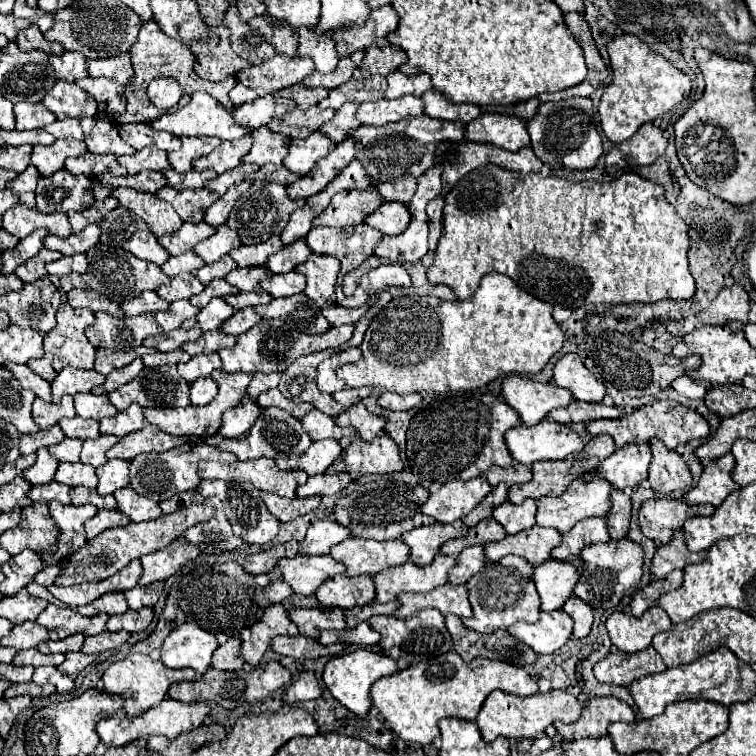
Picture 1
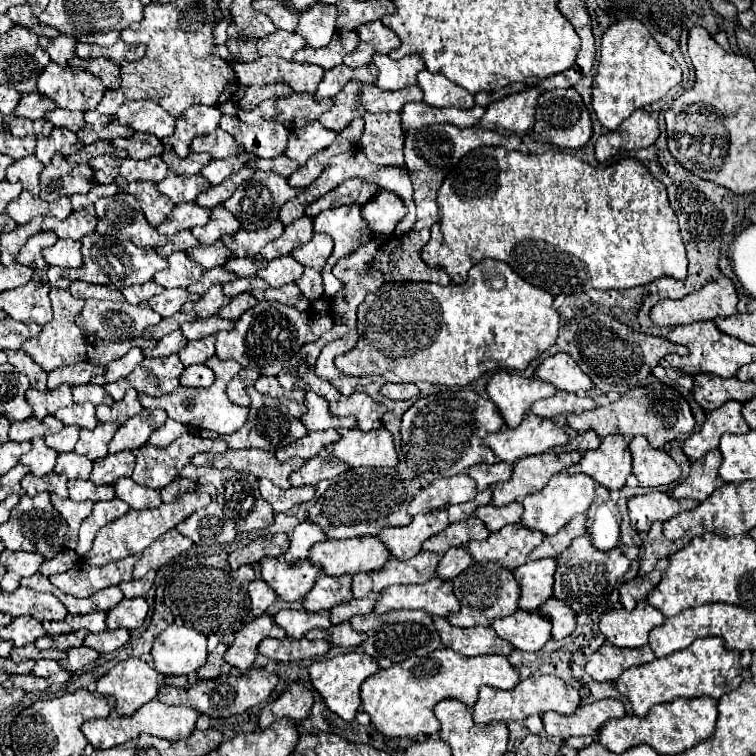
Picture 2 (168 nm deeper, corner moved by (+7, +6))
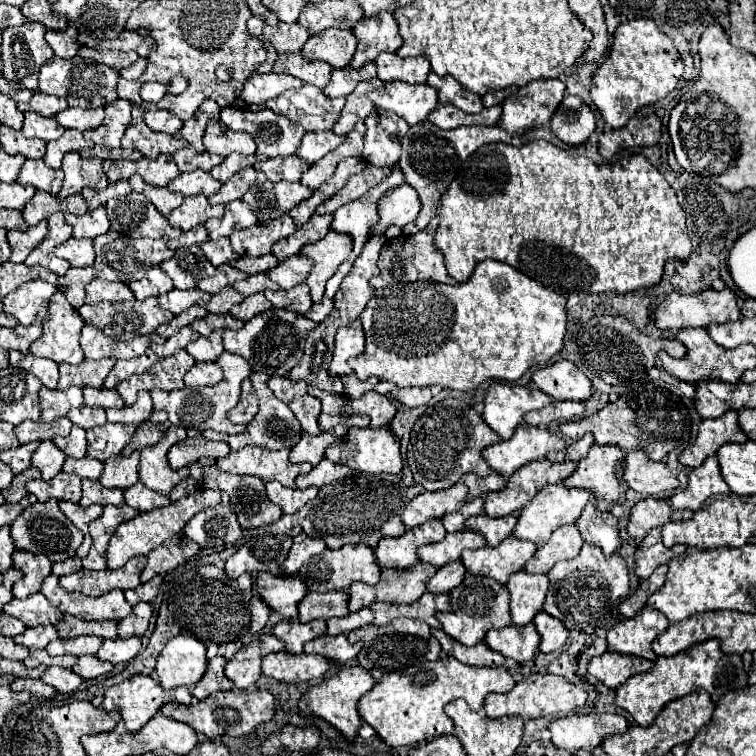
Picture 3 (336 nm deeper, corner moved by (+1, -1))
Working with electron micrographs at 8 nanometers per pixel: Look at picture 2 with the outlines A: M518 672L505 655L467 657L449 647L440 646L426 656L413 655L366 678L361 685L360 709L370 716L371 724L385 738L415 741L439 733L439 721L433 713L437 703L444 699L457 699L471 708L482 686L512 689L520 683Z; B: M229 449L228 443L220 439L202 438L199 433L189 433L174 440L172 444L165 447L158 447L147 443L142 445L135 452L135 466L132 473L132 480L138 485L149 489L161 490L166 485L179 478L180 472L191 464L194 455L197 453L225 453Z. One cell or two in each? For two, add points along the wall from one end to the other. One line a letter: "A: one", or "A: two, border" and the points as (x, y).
A: one
B: one

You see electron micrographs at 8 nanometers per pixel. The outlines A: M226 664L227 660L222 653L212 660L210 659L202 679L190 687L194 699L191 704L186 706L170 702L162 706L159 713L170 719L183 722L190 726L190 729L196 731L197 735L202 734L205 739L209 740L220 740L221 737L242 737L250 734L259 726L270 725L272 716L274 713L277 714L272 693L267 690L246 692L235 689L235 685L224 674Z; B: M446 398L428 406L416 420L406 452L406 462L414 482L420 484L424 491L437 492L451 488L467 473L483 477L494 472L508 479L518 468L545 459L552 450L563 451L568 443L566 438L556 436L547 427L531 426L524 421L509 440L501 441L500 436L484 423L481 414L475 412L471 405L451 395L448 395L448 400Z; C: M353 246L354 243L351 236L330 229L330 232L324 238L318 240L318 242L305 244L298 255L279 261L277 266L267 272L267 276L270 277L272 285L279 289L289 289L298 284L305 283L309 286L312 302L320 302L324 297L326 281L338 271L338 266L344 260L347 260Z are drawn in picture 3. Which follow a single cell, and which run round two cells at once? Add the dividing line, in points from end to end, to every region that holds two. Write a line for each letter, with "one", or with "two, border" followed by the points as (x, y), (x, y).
A: two, border (233, 688), (215, 691), (203, 699), (194, 700)
B: two, border (500, 441), (491, 443), (481, 452), (481, 457), (491, 471)
C: two, border (301, 254), (306, 255), (312, 263), (309, 273), (304, 280), (305, 282)

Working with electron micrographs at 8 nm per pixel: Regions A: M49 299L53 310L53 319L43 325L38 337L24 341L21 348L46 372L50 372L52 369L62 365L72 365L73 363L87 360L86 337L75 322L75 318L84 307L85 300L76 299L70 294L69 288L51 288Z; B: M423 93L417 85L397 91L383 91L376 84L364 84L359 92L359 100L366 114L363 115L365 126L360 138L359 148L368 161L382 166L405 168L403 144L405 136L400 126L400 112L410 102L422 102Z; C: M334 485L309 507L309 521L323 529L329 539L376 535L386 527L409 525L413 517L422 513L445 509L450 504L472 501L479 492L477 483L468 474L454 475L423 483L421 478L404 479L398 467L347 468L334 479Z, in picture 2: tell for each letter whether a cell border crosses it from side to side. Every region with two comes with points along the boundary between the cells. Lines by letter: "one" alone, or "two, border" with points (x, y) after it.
A: one
B: two, border (367, 112), (383, 112), (399, 112)
C: two, border (424, 483), (406, 507), (407, 512), (412, 517)

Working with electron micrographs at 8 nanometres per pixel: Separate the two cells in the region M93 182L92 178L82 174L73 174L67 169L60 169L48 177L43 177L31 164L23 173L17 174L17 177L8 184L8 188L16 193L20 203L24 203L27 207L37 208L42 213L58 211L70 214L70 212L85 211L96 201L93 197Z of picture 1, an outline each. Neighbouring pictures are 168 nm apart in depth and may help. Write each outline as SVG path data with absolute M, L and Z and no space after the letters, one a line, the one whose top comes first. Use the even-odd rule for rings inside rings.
M28 165L23 173L8 184L8 188L19 196L20 203L27 207L36 208L36 187L40 179L40 173L35 166Z
M60 169L48 177L40 176L36 187L36 208L42 213L58 211L70 214L70 212L85 211L96 201L93 197L93 182L92 178L82 174L73 174L67 169Z

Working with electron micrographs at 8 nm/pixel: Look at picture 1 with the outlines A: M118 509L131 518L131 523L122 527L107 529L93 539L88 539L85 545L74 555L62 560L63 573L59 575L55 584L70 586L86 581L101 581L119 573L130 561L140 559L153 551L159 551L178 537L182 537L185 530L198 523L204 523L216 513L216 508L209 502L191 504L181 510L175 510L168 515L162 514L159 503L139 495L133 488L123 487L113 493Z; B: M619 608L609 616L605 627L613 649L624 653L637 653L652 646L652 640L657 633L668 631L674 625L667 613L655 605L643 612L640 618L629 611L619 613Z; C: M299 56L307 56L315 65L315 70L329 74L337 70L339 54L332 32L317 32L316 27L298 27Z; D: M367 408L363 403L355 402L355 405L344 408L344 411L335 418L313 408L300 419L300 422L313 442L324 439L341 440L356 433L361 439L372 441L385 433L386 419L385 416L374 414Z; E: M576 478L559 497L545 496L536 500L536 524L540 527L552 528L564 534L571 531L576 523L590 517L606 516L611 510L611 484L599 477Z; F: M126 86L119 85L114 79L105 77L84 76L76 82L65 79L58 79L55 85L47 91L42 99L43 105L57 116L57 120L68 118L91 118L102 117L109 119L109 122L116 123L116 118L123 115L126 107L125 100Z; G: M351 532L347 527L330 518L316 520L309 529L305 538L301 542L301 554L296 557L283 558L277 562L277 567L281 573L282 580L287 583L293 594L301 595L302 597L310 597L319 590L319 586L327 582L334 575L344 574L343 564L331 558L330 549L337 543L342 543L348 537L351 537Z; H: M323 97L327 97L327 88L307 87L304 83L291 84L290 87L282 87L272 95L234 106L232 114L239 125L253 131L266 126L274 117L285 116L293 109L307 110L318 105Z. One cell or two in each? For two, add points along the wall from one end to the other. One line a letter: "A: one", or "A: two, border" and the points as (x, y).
A: two, border (162, 514), (152, 519), (132, 522)
B: one
C: one
D: two, border (334, 418), (333, 420), (336, 424), (340, 426), (351, 425), (357, 432)
E: one
F: two, border (75, 83), (94, 99), (98, 115)
G: two, border (301, 553), (314, 555), (329, 554)
H: two, border (274, 95), (290, 98), (296, 107)

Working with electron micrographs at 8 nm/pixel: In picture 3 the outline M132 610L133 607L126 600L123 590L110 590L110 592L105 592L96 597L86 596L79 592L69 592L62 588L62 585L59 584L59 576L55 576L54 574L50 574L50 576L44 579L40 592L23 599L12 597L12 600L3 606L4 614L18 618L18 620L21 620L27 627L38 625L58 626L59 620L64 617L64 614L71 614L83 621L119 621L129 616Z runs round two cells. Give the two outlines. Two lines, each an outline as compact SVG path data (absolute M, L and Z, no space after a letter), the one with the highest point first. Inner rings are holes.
M50 574L50 576L44 579L40 592L42 595L46 596L46 599L48 599L48 602L50 602L52 606L58 608L59 612L63 612L63 614L71 614L83 621L119 621L122 620L122 618L129 616L133 610L133 607L126 600L123 590L110 590L110 592L105 592L104 594L96 597L86 596L79 592L69 592L62 588L62 585L59 584L59 576L55 576L54 574Z
M41 592L23 599L12 597L12 600L3 606L3 613L18 618L27 627L58 626L59 620L64 617L63 612L59 612L58 608L52 606Z

